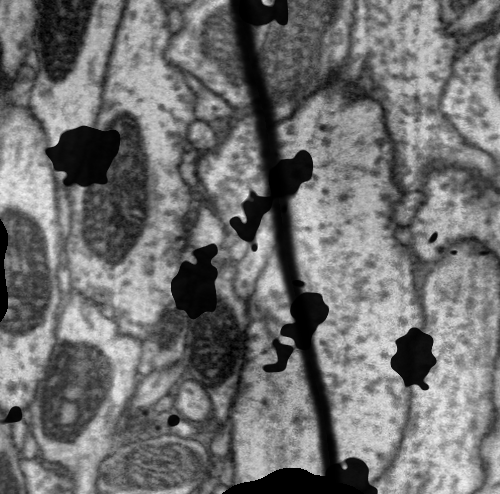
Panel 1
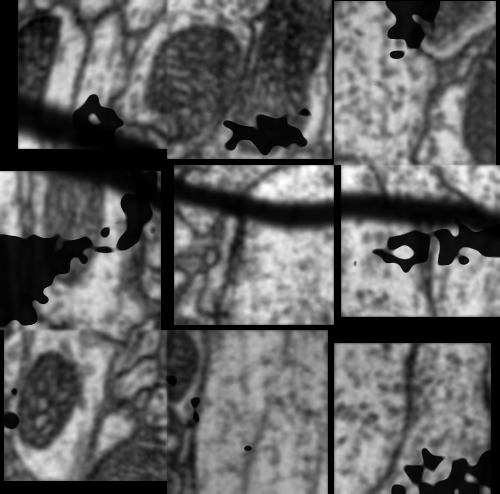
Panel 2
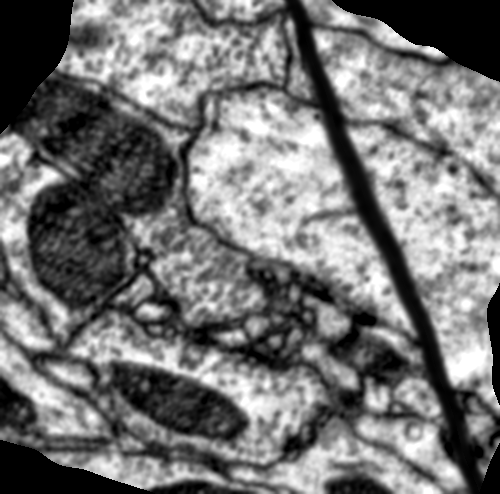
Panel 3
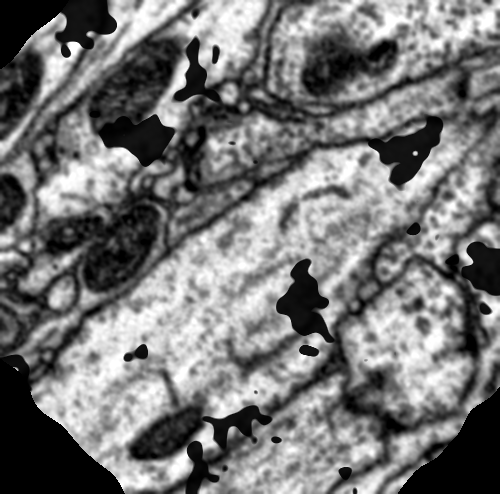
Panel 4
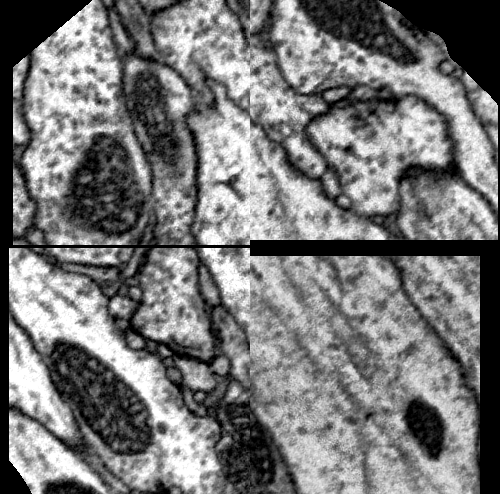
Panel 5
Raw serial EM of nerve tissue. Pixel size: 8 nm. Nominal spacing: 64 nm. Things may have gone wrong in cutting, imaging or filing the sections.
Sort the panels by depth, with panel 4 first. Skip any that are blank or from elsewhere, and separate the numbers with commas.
4, 5, 1, 2, 3

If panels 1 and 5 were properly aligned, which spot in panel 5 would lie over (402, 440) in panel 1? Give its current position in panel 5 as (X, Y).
(471, 369)

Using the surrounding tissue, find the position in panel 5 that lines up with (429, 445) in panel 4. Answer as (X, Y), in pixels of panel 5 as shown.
(486, 148)

